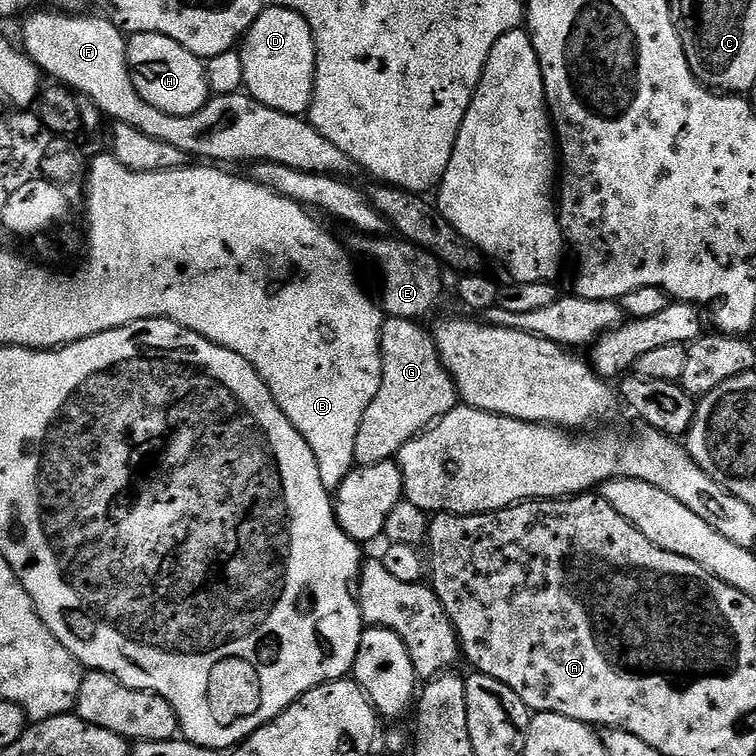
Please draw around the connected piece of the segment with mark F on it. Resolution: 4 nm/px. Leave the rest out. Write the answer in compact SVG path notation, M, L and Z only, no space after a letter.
M59 10L40 11L33 11L23 17L23 20L25 19L23 51L28 53L45 77L59 80L68 88L73 88L75 92L82 93L85 101L90 102L91 107L93 104L94 107L101 108L109 116L110 121L132 126L149 138L176 146L188 158L197 156L200 159L197 161L200 162L219 162L224 166L232 166L228 164L251 166L262 162L278 162L278 166L290 166L290 170L302 170L319 176L337 178L347 177L349 175L347 172L353 171L352 159L342 154L342 150L338 150L338 146L334 146L334 142L323 136L304 116L291 116L274 110L258 102L244 90L225 96L212 96L206 102L206 106L202 106L202 110L194 110L194 114L185 116L171 116L158 110L158 106L150 106L150 102L146 102L142 94L138 94L138 90L132 85L132 75L128 69L128 42L120 29L115 28L100 14L84 16L85 14L69 14Z

